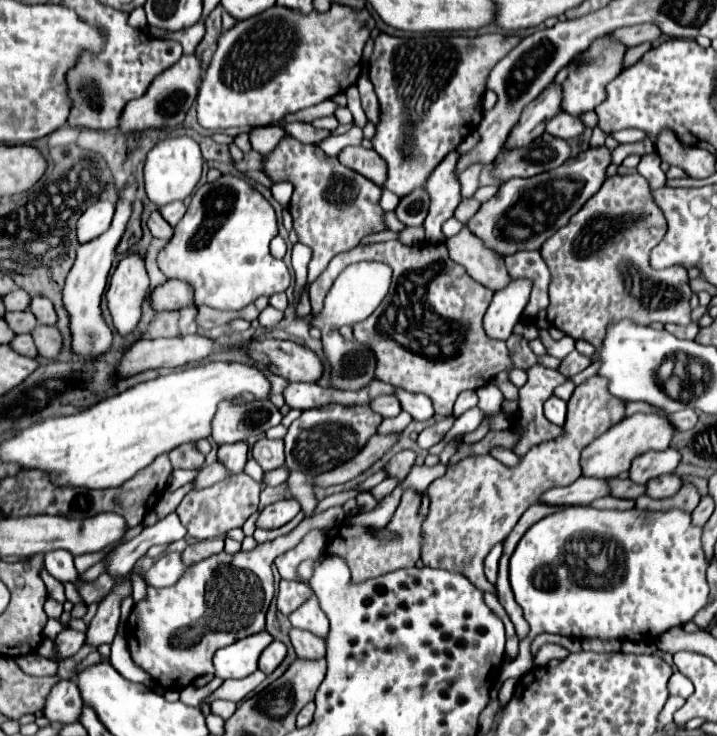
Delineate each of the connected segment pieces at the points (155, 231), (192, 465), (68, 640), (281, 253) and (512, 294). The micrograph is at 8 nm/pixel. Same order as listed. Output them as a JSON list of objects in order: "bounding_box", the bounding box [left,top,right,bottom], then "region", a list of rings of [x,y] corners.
[{"bounding_box":[148,212,174,242],"region":[[[152,212],[152,214],[150,214],[150,218],[148,218],[148,228],[150,228],[150,232],[152,232],[154,238],[162,238],[162,240],[166,240],[166,242],[170,242],[172,236],[174,236],[174,228],[160,216],[160,212]]]},{"bounding_box":[170,444,204,470],"region":[[[182,444],[170,452],[170,462],[174,468],[184,470],[200,470],[204,466],[204,454],[198,450],[196,444]]]},{"bounding_box":[56,628,86,658],"region":[[[64,628],[56,638],[56,648],[60,658],[74,656],[84,646],[84,636],[86,636],[84,632],[74,632],[70,628]]]},{"bounding_box":[270,235,287,259],"region":[[[278,235],[270,243],[270,253],[276,259],[283,259],[287,252],[285,241]]]},{"bounding_box":[484,278,532,340],"region":[[[528,278],[512,280],[506,288],[494,292],[494,298],[484,316],[484,328],[490,338],[506,340],[528,304],[532,282]]]}]

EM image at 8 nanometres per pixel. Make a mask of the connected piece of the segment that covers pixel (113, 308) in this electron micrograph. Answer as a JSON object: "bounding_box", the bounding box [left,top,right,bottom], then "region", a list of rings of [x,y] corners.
{"bounding_box":[106,254,150,338],"region":[[[130,254],[116,266],[106,292],[106,306],[122,338],[134,334],[142,316],[142,302],[150,292],[148,286],[148,274],[140,256]]]}

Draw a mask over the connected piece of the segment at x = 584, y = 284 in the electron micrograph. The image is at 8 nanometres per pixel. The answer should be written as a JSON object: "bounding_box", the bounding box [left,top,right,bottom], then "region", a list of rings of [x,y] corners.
{"bounding_box":[542,174,692,348],"region":[[[640,174],[612,176],[606,178],[602,188],[582,206],[578,214],[570,218],[570,224],[560,228],[546,244],[542,246],[542,258],[546,260],[552,272],[550,284],[550,306],[548,306],[548,322],[554,324],[564,334],[574,340],[584,338],[598,348],[602,344],[602,336],[606,336],[606,324],[610,320],[632,318],[640,324],[680,324],[686,326],[692,322],[690,314],[690,298],[692,288],[688,280],[688,270],[680,264],[670,266],[666,270],[648,268],[648,252],[654,248],[654,240],[662,240],[668,230],[666,218],[658,208],[648,182]]]}

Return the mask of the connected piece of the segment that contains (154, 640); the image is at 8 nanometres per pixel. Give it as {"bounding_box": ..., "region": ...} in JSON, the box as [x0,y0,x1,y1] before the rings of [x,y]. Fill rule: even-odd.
{"bounding_box":[126,506,345,690],"region":[[[342,506],[330,507],[324,512],[320,512],[318,516],[302,520],[290,534],[280,536],[272,542],[258,544],[250,552],[240,550],[234,556],[228,552],[218,552],[218,554],[190,566],[186,570],[186,576],[182,576],[182,580],[174,586],[168,586],[168,588],[148,586],[146,598],[134,604],[128,624],[126,624],[126,642],[128,642],[128,650],[132,654],[132,660],[140,668],[144,668],[166,690],[182,690],[188,684],[192,684],[192,680],[196,680],[198,676],[212,674],[214,666],[210,666],[210,664],[212,664],[212,656],[218,648],[224,648],[228,644],[234,644],[236,640],[242,640],[246,636],[252,636],[252,634],[264,630],[266,610],[274,596],[272,562],[276,560],[276,556],[294,548],[304,538],[304,534],[308,534],[312,528],[326,530],[330,526],[342,523],[344,519],[345,512]]]}

